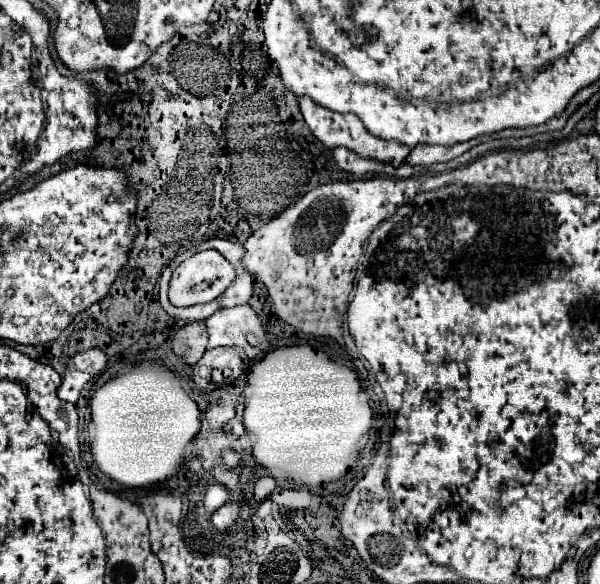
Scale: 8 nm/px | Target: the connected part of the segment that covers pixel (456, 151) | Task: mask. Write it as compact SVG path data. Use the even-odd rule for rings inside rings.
M471 139L471 141L459 143L455 147L415 147L407 155L405 163L407 165L433 165L433 163L441 163L441 161L451 161L479 143L483 143L483 139Z

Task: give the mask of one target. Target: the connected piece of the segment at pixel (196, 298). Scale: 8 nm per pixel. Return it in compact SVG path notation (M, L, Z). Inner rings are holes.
M207 249L207 251L201 251L189 257L175 269L171 283L169 283L169 301L175 307L191 307L197 303L209 303L215 297L219 297L233 281L235 281L233 265L219 251Z

